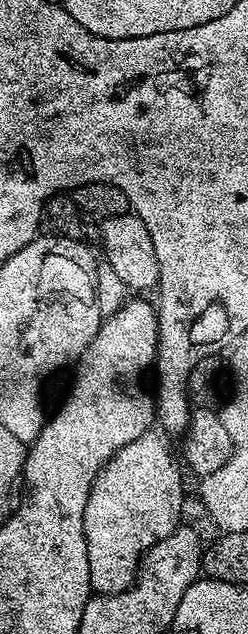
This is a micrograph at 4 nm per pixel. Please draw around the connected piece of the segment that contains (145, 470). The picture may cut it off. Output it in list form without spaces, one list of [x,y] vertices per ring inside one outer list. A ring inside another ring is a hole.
[[[148,431],[121,447],[107,460],[89,491],[89,503],[85,503],[85,543],[89,551],[89,579],[96,594],[128,589],[139,576],[143,556],[181,524],[181,465],[162,439],[158,432]]]

